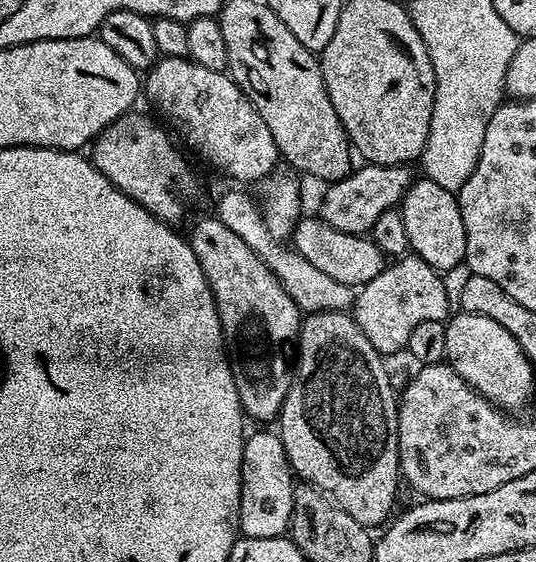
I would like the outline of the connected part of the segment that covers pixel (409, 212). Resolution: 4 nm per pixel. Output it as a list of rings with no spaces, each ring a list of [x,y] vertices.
[[[426,177],[416,178],[401,200],[401,210],[405,221],[405,233],[407,234],[407,246],[414,254],[422,257],[433,270],[440,273],[448,273],[455,266],[465,260],[465,221],[461,217],[461,209],[456,192],[449,189],[441,189],[437,181]]]

